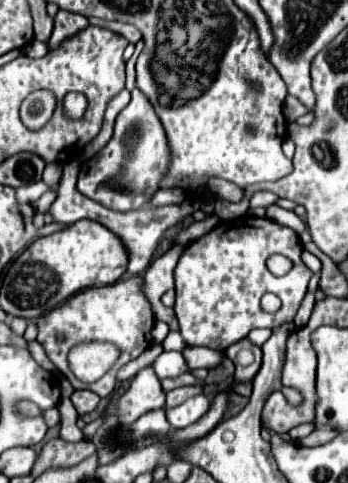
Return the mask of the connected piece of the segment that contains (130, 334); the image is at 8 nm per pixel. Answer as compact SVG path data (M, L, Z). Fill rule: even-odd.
M135 276L129 280L119 280L107 288L89 288L87 292L79 292L79 296L73 296L71 300L67 300L67 304L61 304L53 312L47 312L47 316L41 316L37 320L37 326L39 326L37 340L43 344L49 360L69 378L73 388L91 390L101 398L105 398L115 388L115 372L129 360L135 360L151 346L153 312L147 298L141 294L141 276ZM77 340L105 340L115 344L121 352L113 368L93 384L77 380L75 374L69 370L67 354L73 346L77 346Z

